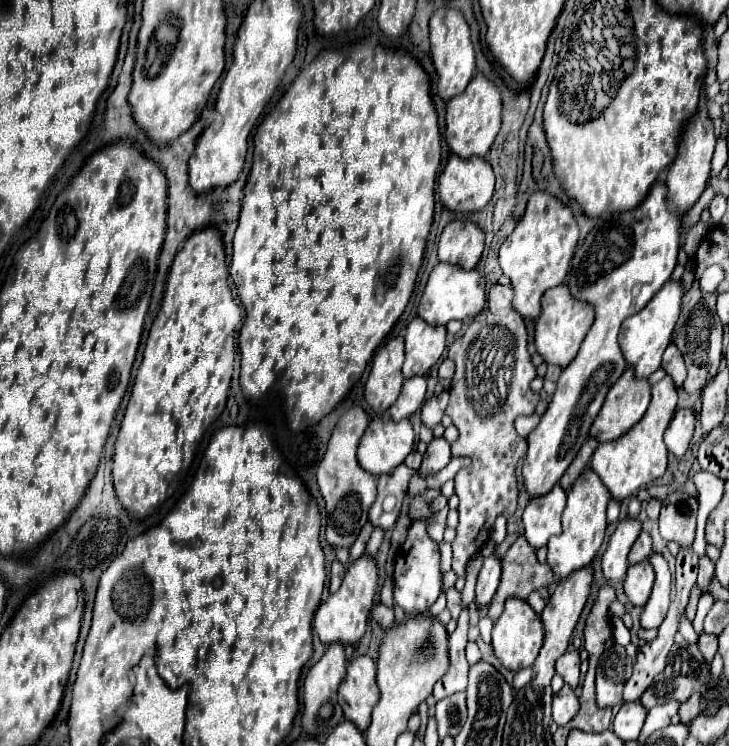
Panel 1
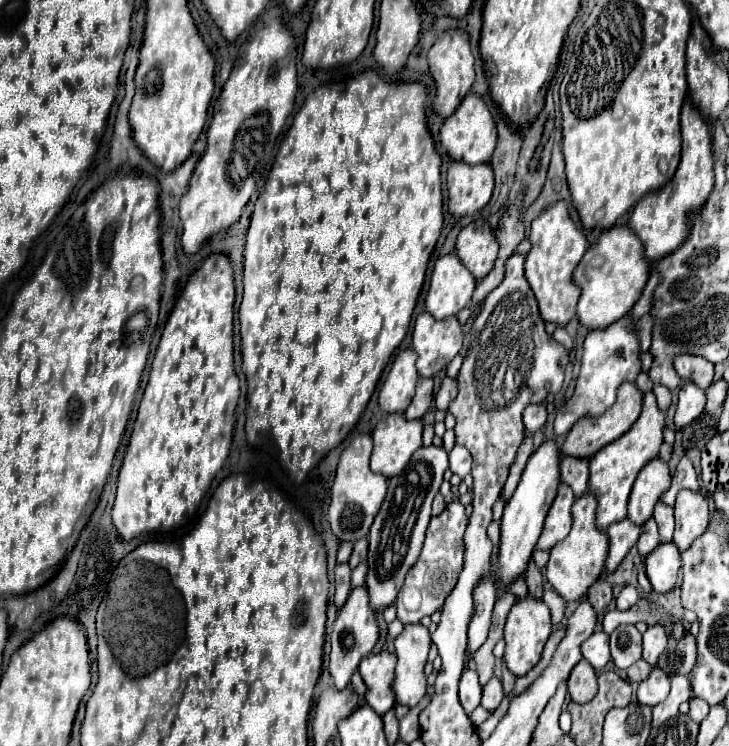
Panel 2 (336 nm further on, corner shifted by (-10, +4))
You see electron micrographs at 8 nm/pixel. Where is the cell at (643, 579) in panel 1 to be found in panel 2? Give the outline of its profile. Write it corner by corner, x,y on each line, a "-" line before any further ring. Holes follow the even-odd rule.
673,542
659,544
659,548
655,548
645,558
647,578
649,578
649,582
657,594
665,594
675,586
679,568
681,568
679,550
675,548

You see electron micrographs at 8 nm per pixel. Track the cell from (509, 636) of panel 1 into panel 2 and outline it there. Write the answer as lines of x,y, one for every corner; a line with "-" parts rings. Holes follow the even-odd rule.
531,594
517,600
513,604
513,608
509,610
507,624
505,624
507,646
505,646
503,660
505,660
507,668
515,676
525,676
541,660
541,652
543,652
543,646
545,646
549,634
551,634
551,616
549,616
549,608
543,604
543,600
537,600

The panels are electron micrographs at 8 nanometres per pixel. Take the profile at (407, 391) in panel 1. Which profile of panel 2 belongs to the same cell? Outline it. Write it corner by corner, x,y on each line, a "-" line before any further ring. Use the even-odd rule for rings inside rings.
419,378
417,380
417,394
415,394
415,398
411,400
411,404
407,408
405,418
407,420
423,418
423,414
427,412
431,400
433,400
433,380
431,378

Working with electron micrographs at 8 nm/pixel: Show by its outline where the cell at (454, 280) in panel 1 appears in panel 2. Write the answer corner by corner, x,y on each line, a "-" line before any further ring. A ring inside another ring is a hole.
455,254
441,256
435,262
431,286
425,298
427,312
435,320
445,320
449,316
459,314
459,310
471,304
475,284
477,282
473,274

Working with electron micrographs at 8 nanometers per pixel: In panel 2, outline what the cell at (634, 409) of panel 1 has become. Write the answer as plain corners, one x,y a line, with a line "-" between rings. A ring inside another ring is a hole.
623,384
623,388
619,388
619,400
603,416
585,416
573,424
573,428
569,430
569,434
563,442
561,452
569,454
569,456
579,456
579,458
591,458
603,446
611,444
613,440
623,436
627,430
631,430
631,426
637,422
641,410
643,410
643,392
635,384

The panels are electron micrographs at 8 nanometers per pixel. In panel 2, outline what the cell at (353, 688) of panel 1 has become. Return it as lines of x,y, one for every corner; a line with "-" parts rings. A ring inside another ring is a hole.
387,650
379,654
371,654
363,658
359,664
361,678
367,686
365,700
379,716
383,716
395,702
395,692
393,692
395,664
397,664
397,656

